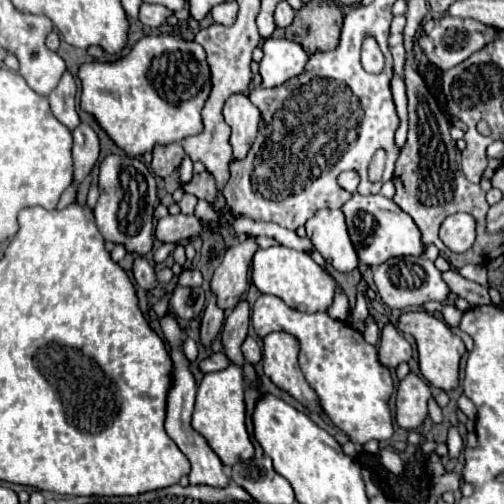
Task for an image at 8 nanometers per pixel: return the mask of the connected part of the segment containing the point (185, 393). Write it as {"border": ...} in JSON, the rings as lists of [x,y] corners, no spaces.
{"border":[[[165,314],[161,318],[161,332],[163,338],[169,344],[169,356],[173,362],[173,370],[171,370],[171,388],[167,394],[167,422],[165,422],[165,430],[169,434],[169,438],[177,444],[177,448],[189,458],[191,462],[191,472],[189,472],[189,482],[191,484],[209,484],[209,486],[227,486],[229,478],[223,474],[223,464],[217,458],[217,454],[209,448],[209,444],[205,442],[205,438],[201,434],[197,434],[191,428],[191,412],[193,412],[193,404],[195,404],[195,394],[197,394],[197,384],[189,366],[189,360],[185,358],[181,346],[183,346],[183,328],[179,326],[177,318],[173,314]]]}

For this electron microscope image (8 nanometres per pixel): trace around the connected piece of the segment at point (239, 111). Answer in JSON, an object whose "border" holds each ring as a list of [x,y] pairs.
{"border":[[[233,94],[223,106],[223,116],[225,122],[231,126],[233,158],[245,158],[257,136],[261,120],[259,108],[249,100],[247,94]]]}

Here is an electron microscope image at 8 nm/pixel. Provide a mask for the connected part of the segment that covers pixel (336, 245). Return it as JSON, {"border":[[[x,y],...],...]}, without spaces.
{"border":[[[319,210],[307,224],[307,236],[329,266],[351,274],[359,266],[359,256],[349,238],[341,210]]]}

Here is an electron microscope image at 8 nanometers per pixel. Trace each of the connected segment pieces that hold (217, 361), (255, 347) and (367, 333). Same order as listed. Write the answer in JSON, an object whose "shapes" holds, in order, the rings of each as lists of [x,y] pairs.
{"shapes":[[[[215,352],[209,358],[205,358],[201,362],[201,370],[203,372],[217,372],[217,370],[225,370],[227,366],[231,366],[231,360],[227,358],[225,352]]],[[[251,336],[245,338],[241,350],[243,350],[243,356],[245,356],[245,360],[247,360],[249,364],[257,364],[257,362],[261,360],[261,346],[259,346]]],[[[369,314],[365,320],[365,330],[363,332],[365,341],[371,345],[376,345],[380,339],[379,331],[381,333],[374,318]]]]}

